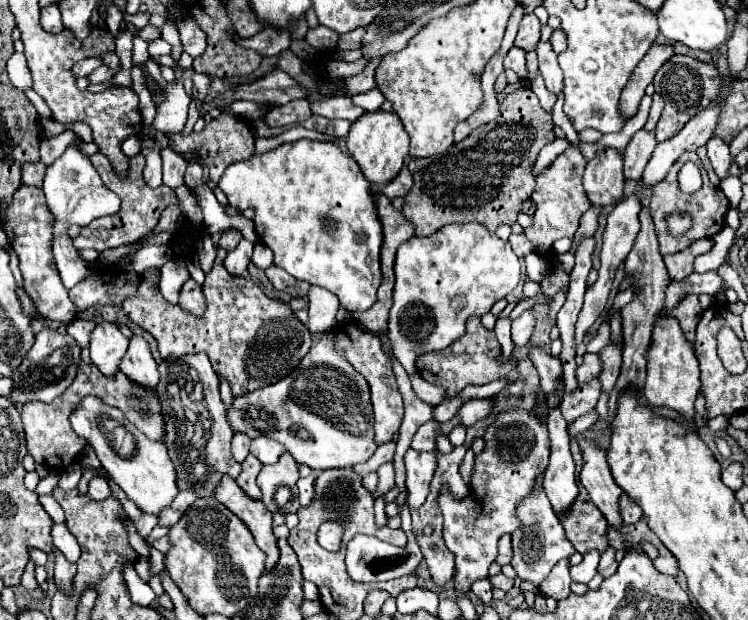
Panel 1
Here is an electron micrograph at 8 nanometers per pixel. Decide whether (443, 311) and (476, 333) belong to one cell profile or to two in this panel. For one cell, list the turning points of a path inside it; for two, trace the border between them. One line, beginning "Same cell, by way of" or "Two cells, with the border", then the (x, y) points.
Two cells, with the border (417, 371), (416, 362), (421, 355), (447, 349), (449, 345), (452, 345), (457, 339), (461, 339), (465, 335), (466, 324), (471, 317), (480, 318)

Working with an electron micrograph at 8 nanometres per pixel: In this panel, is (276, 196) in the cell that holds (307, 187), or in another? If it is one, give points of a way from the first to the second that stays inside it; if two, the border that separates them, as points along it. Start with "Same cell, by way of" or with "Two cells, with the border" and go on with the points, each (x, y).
Same cell, by way of (277, 195)

